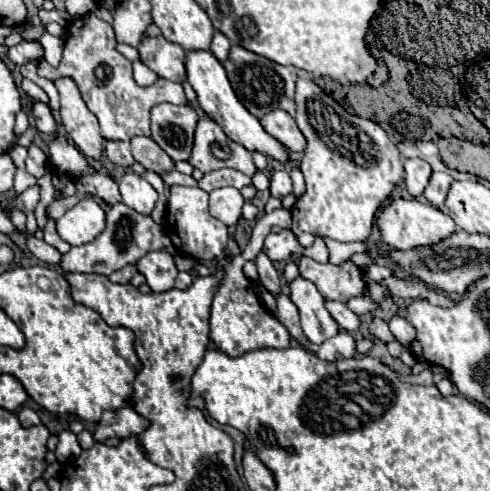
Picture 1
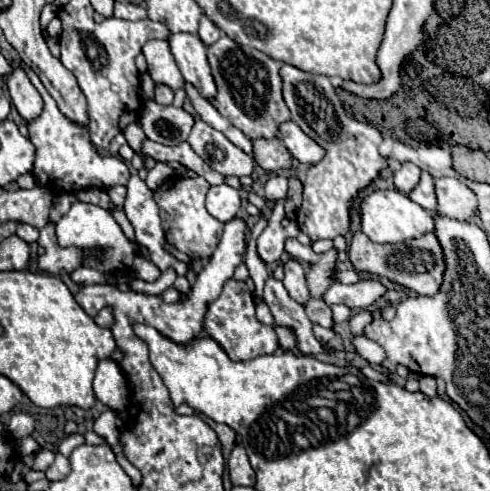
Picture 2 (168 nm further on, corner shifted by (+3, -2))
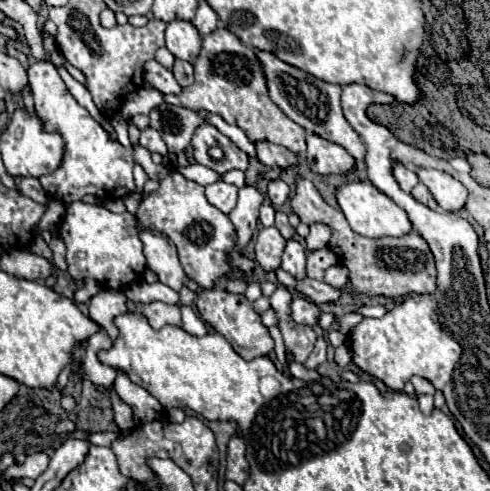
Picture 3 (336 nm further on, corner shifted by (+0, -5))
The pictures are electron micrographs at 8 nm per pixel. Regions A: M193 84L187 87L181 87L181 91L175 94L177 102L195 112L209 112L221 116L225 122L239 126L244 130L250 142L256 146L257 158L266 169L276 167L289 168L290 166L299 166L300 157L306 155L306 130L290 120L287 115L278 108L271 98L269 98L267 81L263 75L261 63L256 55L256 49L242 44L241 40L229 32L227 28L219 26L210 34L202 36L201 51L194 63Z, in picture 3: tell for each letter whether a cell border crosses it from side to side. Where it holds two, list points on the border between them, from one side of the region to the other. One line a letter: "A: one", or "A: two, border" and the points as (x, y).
A: two, border (255, 143), (262, 139), (279, 143), (299, 157)

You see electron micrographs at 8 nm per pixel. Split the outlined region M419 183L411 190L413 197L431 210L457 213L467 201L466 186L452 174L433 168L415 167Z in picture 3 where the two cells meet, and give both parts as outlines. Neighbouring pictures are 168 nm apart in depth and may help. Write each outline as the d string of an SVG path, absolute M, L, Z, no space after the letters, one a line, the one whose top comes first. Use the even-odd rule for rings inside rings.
M415 167L415 173L419 181L427 186L442 211L457 213L464 208L468 196L467 188L452 174L422 167Z
M419 181L413 190L411 190L410 194L421 202L421 204L425 204L425 206L431 208L431 210L436 212L442 211L442 208L439 207L439 204L437 204L437 201L433 198L431 192L429 192L429 189L427 189L427 186L423 182Z

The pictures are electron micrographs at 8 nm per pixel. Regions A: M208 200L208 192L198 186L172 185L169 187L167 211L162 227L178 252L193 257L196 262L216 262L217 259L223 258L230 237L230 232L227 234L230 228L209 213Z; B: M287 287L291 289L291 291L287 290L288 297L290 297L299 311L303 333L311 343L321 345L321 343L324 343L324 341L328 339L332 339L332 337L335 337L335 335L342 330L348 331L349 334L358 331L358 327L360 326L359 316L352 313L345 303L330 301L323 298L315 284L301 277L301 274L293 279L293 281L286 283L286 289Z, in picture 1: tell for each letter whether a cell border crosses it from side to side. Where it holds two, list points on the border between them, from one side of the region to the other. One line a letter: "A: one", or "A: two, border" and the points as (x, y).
A: one
B: two, border (326, 300), (324, 306), (341, 330)

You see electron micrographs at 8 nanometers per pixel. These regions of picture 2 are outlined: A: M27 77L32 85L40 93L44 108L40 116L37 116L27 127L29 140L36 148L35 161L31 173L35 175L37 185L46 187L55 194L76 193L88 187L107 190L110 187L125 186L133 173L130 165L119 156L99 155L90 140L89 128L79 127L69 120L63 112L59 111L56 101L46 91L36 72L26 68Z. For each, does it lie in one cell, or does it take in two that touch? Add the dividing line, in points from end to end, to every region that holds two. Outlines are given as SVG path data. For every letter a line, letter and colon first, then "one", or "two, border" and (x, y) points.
A: one

